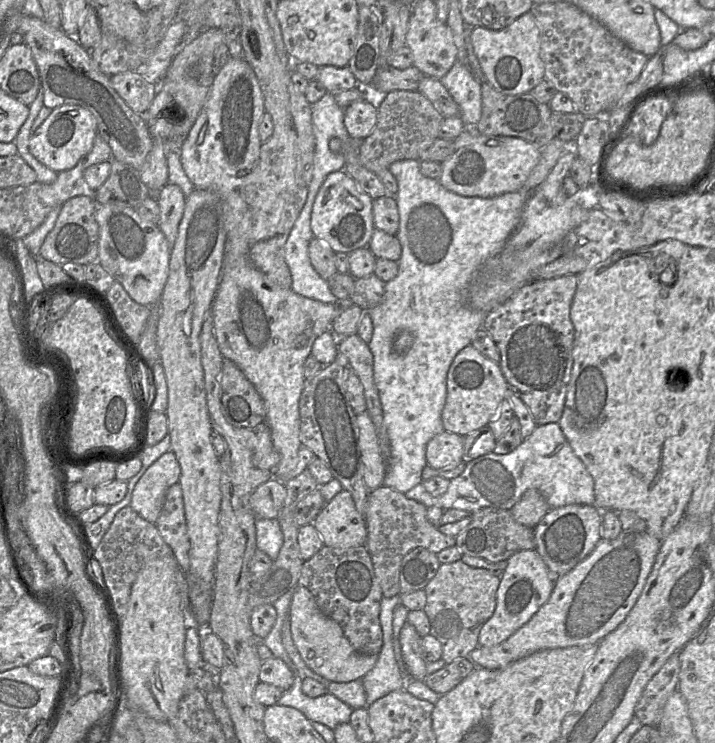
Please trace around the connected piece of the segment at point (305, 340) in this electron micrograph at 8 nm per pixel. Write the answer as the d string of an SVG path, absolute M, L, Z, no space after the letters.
M230 56L217 70L179 154L194 187L213 190L222 202L227 237L222 274L211 306L214 334L223 358L238 366L263 400L265 423L280 455L274 477L280 480L293 471L302 447L299 400L305 384L304 362L311 355L315 340L331 330L342 307L282 288L250 262L250 212L242 188L244 178L259 160L262 144L259 124L264 113L264 96L254 69L244 57Z

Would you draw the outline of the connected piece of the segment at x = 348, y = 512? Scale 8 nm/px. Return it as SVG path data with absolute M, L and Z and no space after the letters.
M345 489L326 502L314 519L314 526L324 545L349 548L366 544L365 518L356 509L351 493Z

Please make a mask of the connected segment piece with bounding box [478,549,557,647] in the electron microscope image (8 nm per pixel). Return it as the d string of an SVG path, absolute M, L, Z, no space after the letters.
M534 549L521 550L509 557L497 589L495 610L479 632L478 646L496 646L527 623L541 606L548 601L556 579L557 577L549 572Z

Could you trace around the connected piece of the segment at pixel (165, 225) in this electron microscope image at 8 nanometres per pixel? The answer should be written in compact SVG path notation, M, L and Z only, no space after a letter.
M167 183L156 192L155 199L160 208L158 227L172 247L177 238L179 223L183 217L186 197L178 185Z

